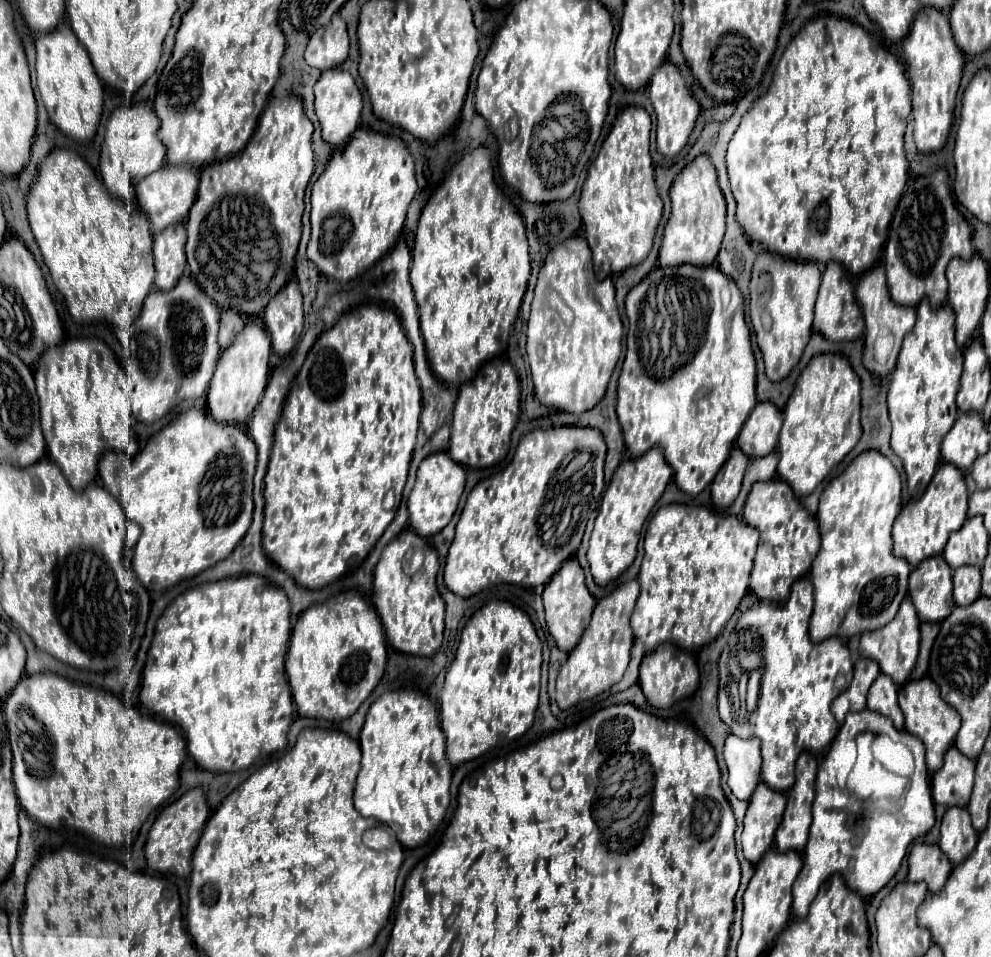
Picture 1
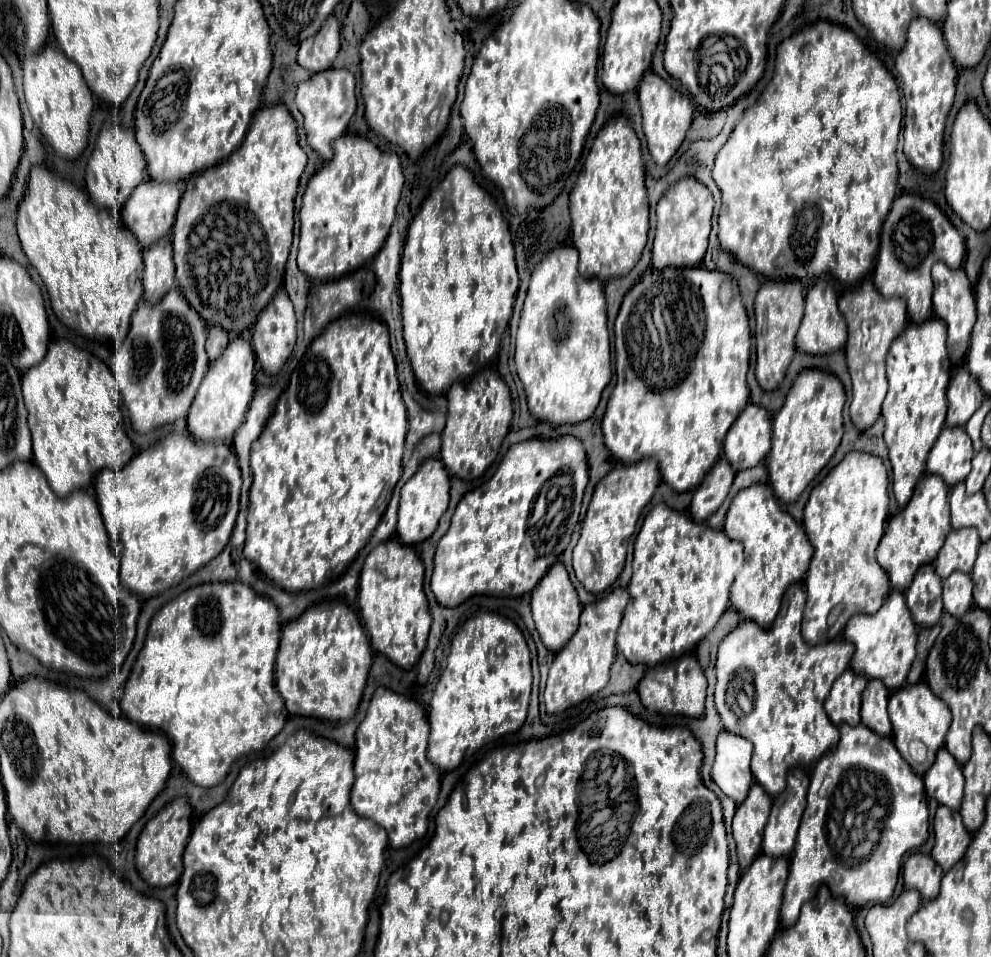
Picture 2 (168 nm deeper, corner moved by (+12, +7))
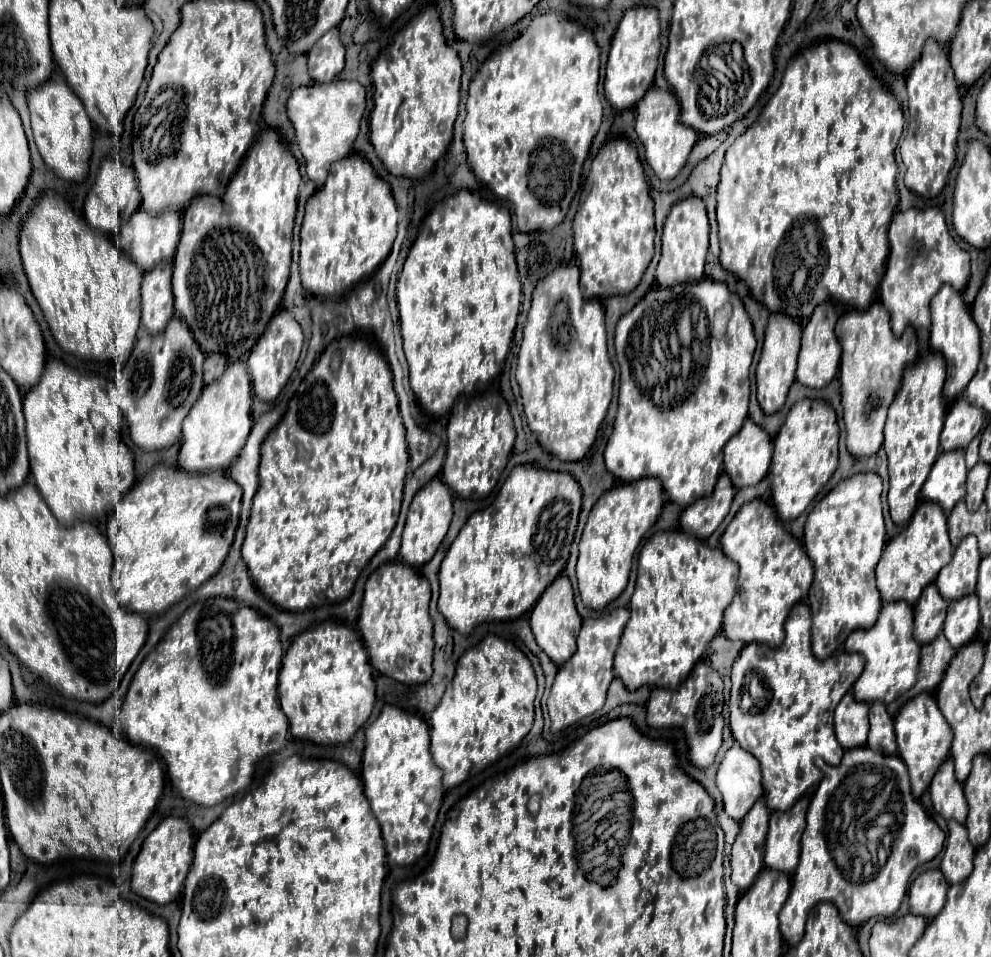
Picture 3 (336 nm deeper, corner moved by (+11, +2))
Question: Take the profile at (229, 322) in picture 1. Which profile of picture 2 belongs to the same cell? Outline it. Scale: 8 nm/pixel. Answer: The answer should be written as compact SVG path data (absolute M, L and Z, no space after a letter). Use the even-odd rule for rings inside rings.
M208 327L208 341L206 341L206 351L210 361L218 359L222 355L222 351L226 349L230 341L230 335L226 331L220 331L220 327Z

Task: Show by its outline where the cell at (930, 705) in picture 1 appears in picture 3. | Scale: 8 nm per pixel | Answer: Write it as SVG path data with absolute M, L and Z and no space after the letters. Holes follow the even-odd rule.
M921 694L921 696L909 700L897 714L895 736L897 736L897 744L899 744L899 756L903 758L903 762L909 768L913 798L919 800L921 794L929 788L937 768L943 764L945 758L949 758L953 732L945 720L945 716L941 714L937 700L931 694Z

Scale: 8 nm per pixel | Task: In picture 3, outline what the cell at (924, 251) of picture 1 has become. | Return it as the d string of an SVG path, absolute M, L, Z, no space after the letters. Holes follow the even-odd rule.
M929 208L929 210L907 210L907 212L897 212L891 220L889 226L889 260L887 260L887 272L881 280L881 304L891 316L891 330L895 336L901 336L907 326L913 328L927 328L931 324L929 316L929 302L931 298L939 292L943 284L951 284L955 290L963 292L971 274L969 266L969 254L957 246L957 242L951 238L945 214L939 208Z

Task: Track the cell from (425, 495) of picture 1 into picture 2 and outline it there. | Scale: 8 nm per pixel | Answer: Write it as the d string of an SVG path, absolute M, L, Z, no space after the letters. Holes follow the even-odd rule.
M430 457L418 467L418 471L406 481L406 485L400 491L398 539L406 545L416 545L428 539L434 533L442 513L448 509L448 501L450 501L450 475L448 471L444 471L440 459Z

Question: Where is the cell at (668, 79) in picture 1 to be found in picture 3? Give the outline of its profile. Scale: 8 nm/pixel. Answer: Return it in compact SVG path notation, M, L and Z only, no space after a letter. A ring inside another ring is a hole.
M655 86L649 88L645 98L637 104L635 130L641 144L645 146L645 160L653 168L659 180L673 180L685 166L693 144L699 140L699 134L693 132L693 128L683 126L679 122L679 114L681 114L681 106L675 94L669 90L659 90Z

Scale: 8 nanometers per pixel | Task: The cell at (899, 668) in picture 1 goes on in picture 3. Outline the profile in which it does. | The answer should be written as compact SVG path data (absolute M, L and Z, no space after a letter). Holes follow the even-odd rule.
M903 600L885 604L873 628L855 630L849 634L845 650L857 652L865 658L865 670L853 686L855 700L857 702L881 700L883 704L891 704L897 696L911 690L913 684L917 682L921 646L913 640L913 606Z

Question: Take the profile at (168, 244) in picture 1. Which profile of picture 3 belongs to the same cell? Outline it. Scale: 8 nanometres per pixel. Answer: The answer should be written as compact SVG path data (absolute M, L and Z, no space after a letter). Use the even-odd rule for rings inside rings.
M161 262L157 268L143 276L143 316L141 322L151 336L165 330L173 318L173 292L171 292L171 262Z

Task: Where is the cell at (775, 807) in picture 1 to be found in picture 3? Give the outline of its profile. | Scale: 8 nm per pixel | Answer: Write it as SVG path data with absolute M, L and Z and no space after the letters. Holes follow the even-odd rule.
M763 798L755 802L755 806L747 812L741 822L741 832L731 850L731 882L741 890L749 890L763 870L763 848L769 824L769 808Z

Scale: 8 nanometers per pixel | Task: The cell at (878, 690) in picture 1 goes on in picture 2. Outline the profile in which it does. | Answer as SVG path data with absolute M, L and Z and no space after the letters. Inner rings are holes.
M870 679L862 695L862 723L880 735L892 733L892 724L886 709L889 695L890 691L884 687L884 683L880 683L880 679Z

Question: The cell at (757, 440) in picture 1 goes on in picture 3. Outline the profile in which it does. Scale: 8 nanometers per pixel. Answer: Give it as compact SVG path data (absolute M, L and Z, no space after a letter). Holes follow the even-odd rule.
M745 420L733 440L725 446L725 472L733 480L735 488L745 488L761 482L767 476L773 454L773 442L769 434Z

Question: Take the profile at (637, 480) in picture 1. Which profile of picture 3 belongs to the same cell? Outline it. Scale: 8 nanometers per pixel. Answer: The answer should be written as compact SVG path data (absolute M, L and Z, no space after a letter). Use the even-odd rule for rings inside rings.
M641 478L631 484L617 484L605 492L601 500L597 500L581 536L577 562L579 592L587 608L601 610L621 596L629 582L633 554L649 528L657 522L663 504L663 486L657 478Z

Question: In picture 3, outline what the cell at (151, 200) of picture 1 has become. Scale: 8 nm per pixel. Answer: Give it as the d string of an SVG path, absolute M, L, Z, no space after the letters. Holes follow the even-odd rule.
M139 208L129 222L123 226L119 234L119 248L131 256L131 260L139 266L141 272L149 272L163 260L173 260L177 242L181 236L181 216L177 212L163 212L161 216L151 216L143 208Z

